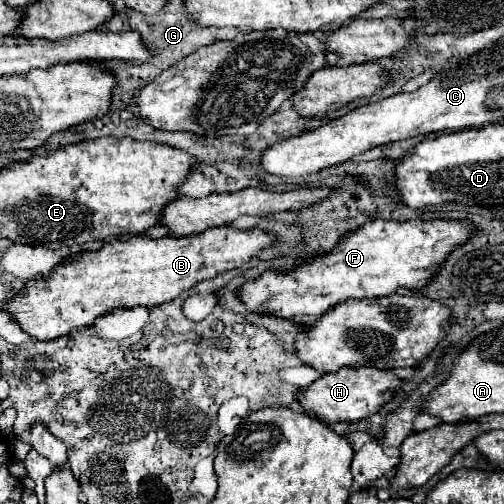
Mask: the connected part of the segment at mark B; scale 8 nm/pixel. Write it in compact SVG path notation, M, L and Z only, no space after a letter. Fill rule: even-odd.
M226 226L208 228L206 232L184 238L166 236L154 240L134 236L130 240L112 240L104 242L96 252L70 254L66 262L42 278L42 288L36 282L26 282L22 290L6 300L2 310L8 312L30 338L54 340L74 328L90 326L98 316L114 308L152 308L170 302L194 284L242 266L270 244L274 244L274 238L258 228L236 230Z

